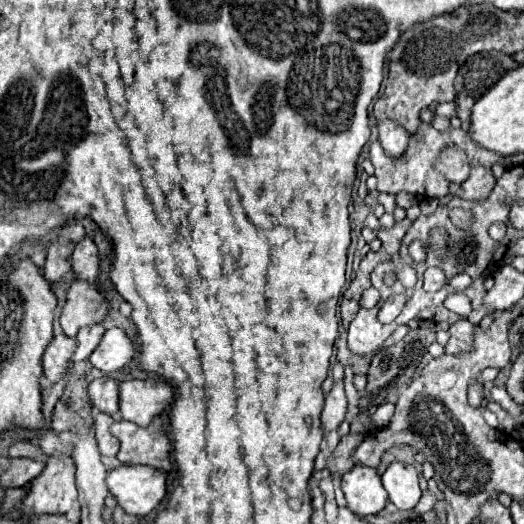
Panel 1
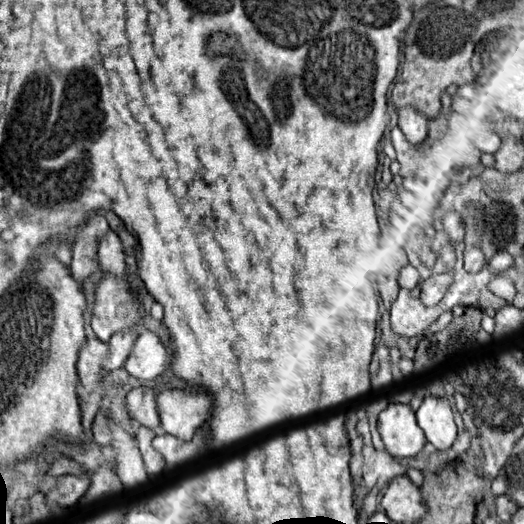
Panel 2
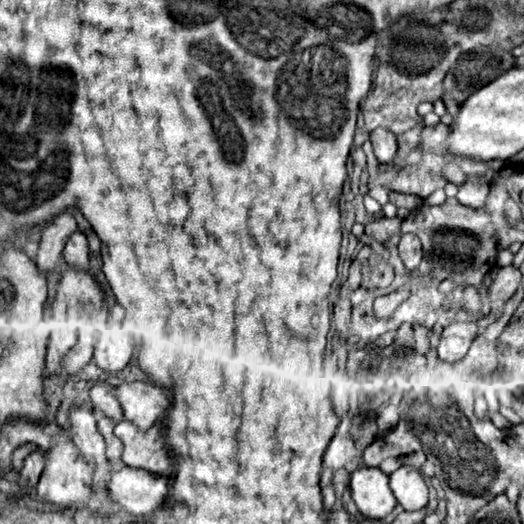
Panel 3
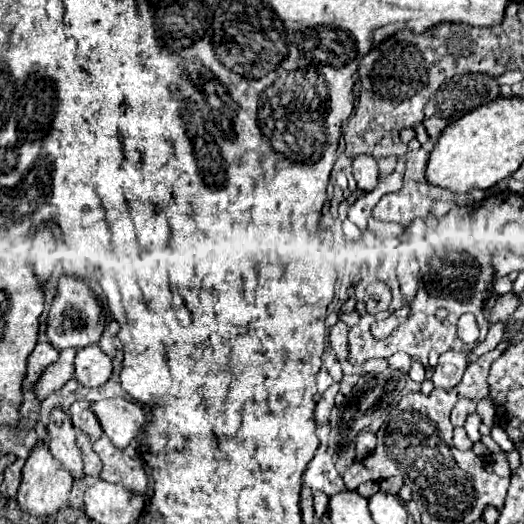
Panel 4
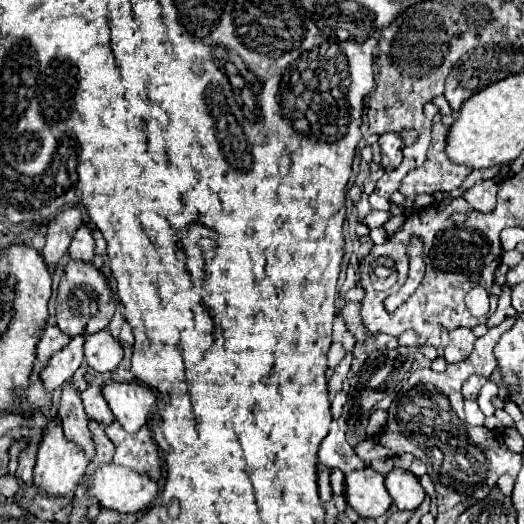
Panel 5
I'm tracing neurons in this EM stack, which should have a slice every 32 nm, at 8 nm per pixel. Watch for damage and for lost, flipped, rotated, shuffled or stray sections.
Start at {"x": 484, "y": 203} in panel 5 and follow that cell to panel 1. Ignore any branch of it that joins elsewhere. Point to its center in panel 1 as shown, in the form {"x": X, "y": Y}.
{"x": 481, "y": 181}

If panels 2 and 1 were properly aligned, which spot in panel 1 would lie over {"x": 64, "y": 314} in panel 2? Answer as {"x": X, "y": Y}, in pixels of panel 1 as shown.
{"x": 33, "y": 310}

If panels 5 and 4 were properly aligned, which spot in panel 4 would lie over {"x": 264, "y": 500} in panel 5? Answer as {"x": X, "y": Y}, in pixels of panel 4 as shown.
{"x": 248, "y": 520}

